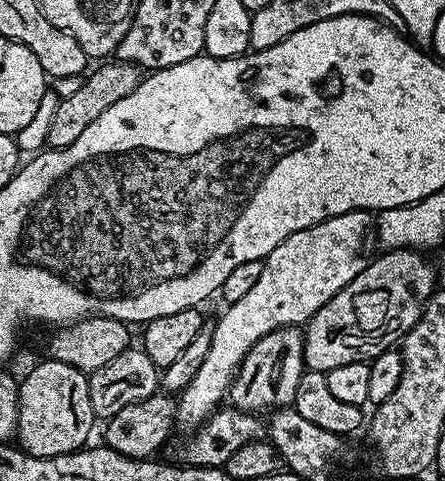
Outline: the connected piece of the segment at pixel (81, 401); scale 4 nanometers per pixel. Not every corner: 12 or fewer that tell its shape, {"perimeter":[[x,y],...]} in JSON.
{"perimeter":[[43,358],[19,385],[18,447],[80,451],[97,417],[88,373]]}

